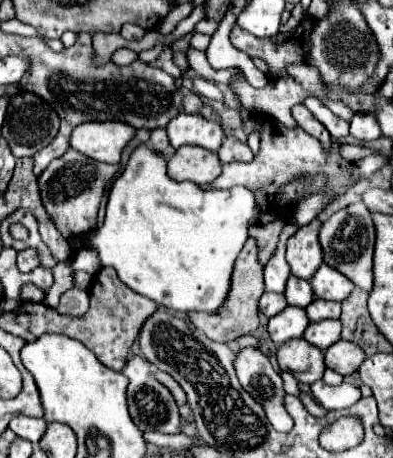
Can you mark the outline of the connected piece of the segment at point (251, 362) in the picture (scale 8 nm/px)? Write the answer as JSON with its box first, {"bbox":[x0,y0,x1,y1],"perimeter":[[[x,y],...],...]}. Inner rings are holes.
{"bbox":[234,347,293,433],"perimeter":[[[245,347],[238,352],[234,365],[241,386],[263,407],[273,429],[289,433],[293,429],[293,419],[283,405],[283,381],[269,359],[257,348]]]}

